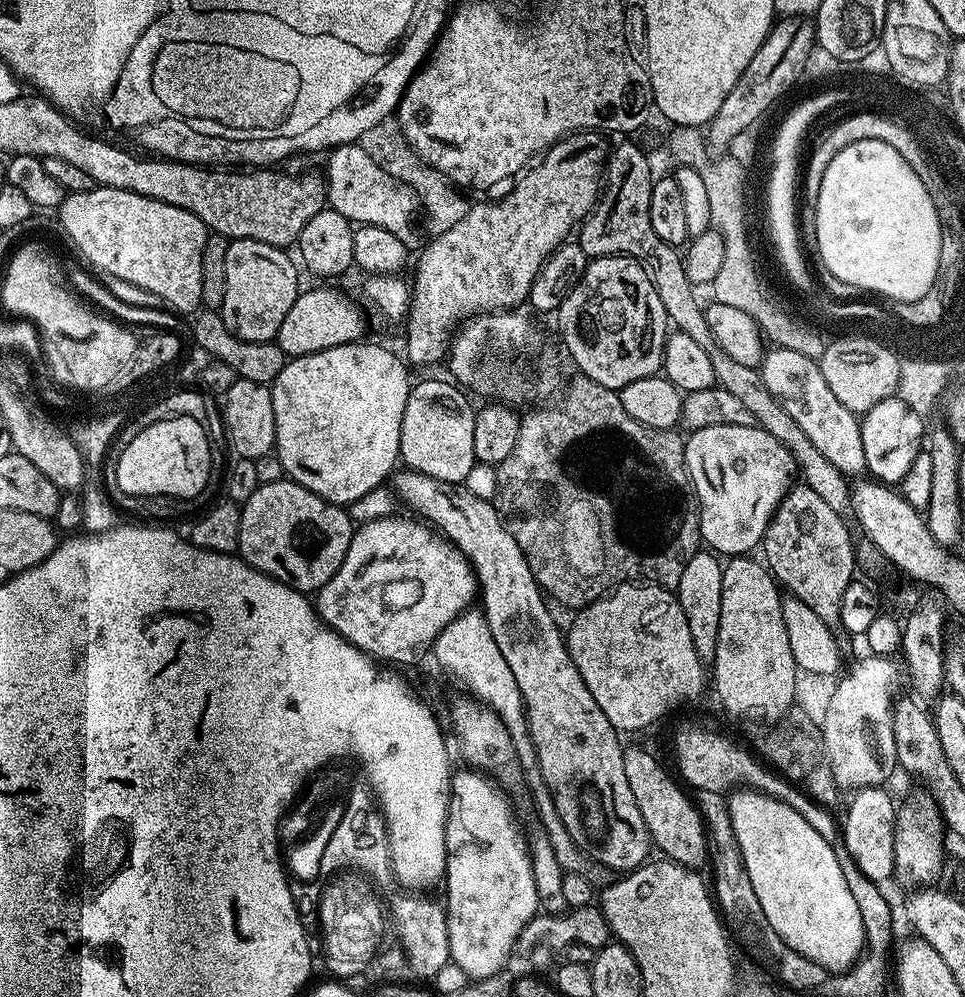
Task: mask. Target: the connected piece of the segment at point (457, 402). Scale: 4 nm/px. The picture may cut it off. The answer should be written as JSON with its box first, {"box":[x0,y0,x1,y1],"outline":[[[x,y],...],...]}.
{"box":[400,380,478,485],"outline":[[[424,380],[421,384],[413,383],[408,393],[406,410],[402,414],[400,431],[400,460],[409,469],[426,474],[430,478],[441,480],[451,485],[463,485],[471,474],[472,467],[478,461],[474,454],[474,422],[477,409],[467,400],[469,397],[455,383],[444,380]]]}

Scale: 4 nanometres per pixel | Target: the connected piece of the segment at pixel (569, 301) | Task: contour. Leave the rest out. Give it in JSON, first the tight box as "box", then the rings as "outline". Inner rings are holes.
{"box":[558,256,670,389],"outline":[[[598,256],[589,263],[584,271],[584,279],[577,282],[570,290],[570,294],[561,302],[558,309],[558,333],[567,349],[567,355],[571,363],[576,363],[581,373],[589,376],[594,382],[598,382],[607,388],[622,389],[630,382],[638,382],[638,378],[650,378],[657,375],[664,366],[664,347],[670,335],[670,321],[666,310],[662,306],[662,298],[658,298],[658,290],[652,285],[652,277],[647,268],[639,260],[633,260],[630,256]]]}

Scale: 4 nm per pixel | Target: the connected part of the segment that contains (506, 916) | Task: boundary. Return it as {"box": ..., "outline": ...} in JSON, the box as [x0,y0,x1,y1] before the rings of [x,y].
{"box":[444,770,538,981],"outline":[[[467,770],[468,772],[457,771],[452,778],[452,790],[450,803],[448,806],[448,820],[444,824],[444,845],[446,846],[446,854],[448,861],[444,867],[446,873],[446,881],[448,880],[448,908],[446,907],[446,919],[448,921],[448,951],[451,963],[456,964],[466,975],[469,981],[478,981],[490,978],[496,972],[505,971],[509,956],[515,949],[519,935],[526,931],[529,927],[528,919],[532,915],[537,915],[538,907],[535,898],[534,879],[531,878],[530,864],[526,862],[524,855],[521,855],[521,849],[515,844],[516,838],[512,835],[512,829],[508,826],[508,821],[512,818],[508,804],[500,798],[501,793],[489,779],[487,775],[481,774],[476,770]]]}

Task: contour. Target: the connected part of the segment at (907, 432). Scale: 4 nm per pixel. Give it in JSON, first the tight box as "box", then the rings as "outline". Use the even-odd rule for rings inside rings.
{"box":[862,398,926,486],"outline":[[[899,398],[878,402],[869,412],[863,413],[862,450],[866,450],[866,466],[877,481],[889,486],[899,485],[904,475],[910,470],[914,458],[921,455],[920,439],[926,434],[926,428],[919,421],[918,415],[910,405]]]}

